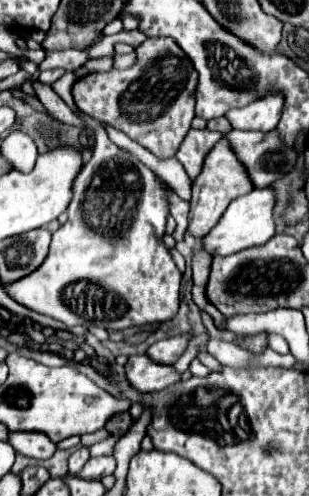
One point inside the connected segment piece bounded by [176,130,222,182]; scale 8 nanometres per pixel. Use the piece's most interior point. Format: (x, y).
(198, 143)

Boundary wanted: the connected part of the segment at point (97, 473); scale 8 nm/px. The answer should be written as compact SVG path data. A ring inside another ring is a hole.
M102 456L102 458L90 458L82 470L78 472L78 478L84 480L100 480L102 476L112 474L116 468L116 460L112 456Z

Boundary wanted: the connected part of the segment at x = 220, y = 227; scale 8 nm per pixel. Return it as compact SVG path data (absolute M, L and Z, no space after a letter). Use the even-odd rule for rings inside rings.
M264 188L264 190L252 190L250 194L244 194L240 198L236 198L224 212L224 216L220 218L220 222L216 224L216 228L204 236L204 250L214 254L236 254L254 246L262 246L266 244L274 234L276 234L276 224L274 224L274 204L276 204L276 196L274 190Z

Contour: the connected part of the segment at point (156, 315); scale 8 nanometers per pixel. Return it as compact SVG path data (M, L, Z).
M114 146L114 156L92 156L86 166L82 168L80 176L76 178L76 184L74 184L74 198L68 206L68 222L64 226L60 226L54 234L52 234L52 246L50 246L50 254L48 258L44 260L42 268L32 272L30 276L24 276L22 280L14 282L14 284L8 284L6 290L10 292L12 298L20 300L20 304L28 306L28 308L34 308L36 312L44 312L68 326L76 326L76 324L82 324L82 326L102 326L106 330L126 330L126 328L142 328L142 326L148 326L148 324L160 324L160 322L166 322L166 320L172 320L178 312L178 302L180 302L180 280L182 280L182 274L170 254L170 250L164 246L162 242L162 236L166 232L166 218L170 214L170 208L168 208L168 196L166 196L166 188L164 184L154 176L154 172L144 166L136 156L132 154L126 154L122 150L118 150L118 146Z

